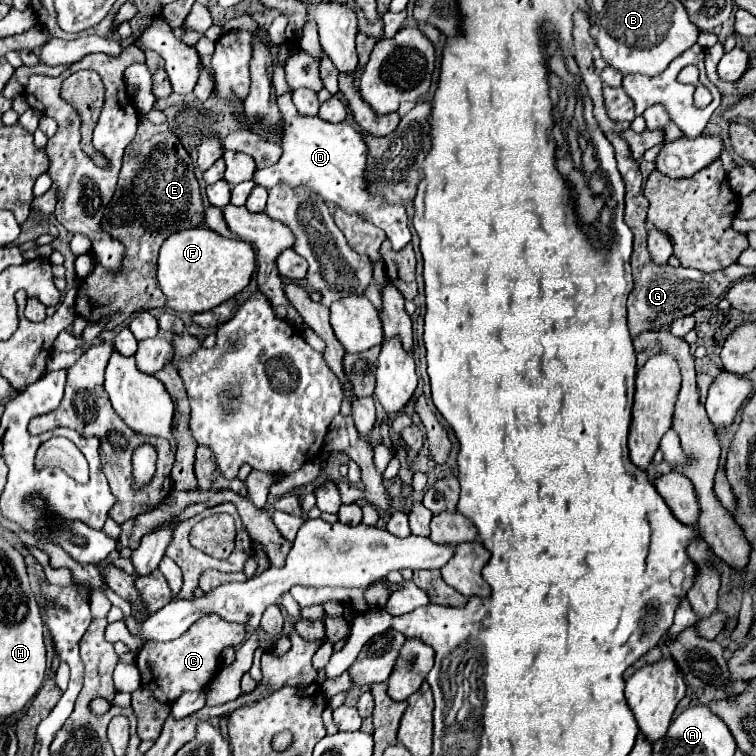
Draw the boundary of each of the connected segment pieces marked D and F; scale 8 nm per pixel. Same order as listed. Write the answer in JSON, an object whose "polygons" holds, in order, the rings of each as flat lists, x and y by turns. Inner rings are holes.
{"polygons":[[[286,92,276,98,278,108,284,118,284,138,282,138,282,156,274,166,256,170,254,182,264,188,274,188,280,184,288,184,288,188,308,188,322,196,328,202,342,206,346,212,358,212,378,228,386,232,386,238,392,242,394,250,400,250,410,242,408,216,404,206,384,204,382,198,370,196,366,192,366,146,360,140,360,134,354,132,354,126,346,120,340,124,332,124,320,120,318,116,302,116,292,104,292,92]],[[188,228,172,234,160,248,158,284,166,296,166,306,174,312,206,312,242,292,256,268,250,242,224,238,210,228]]]}

